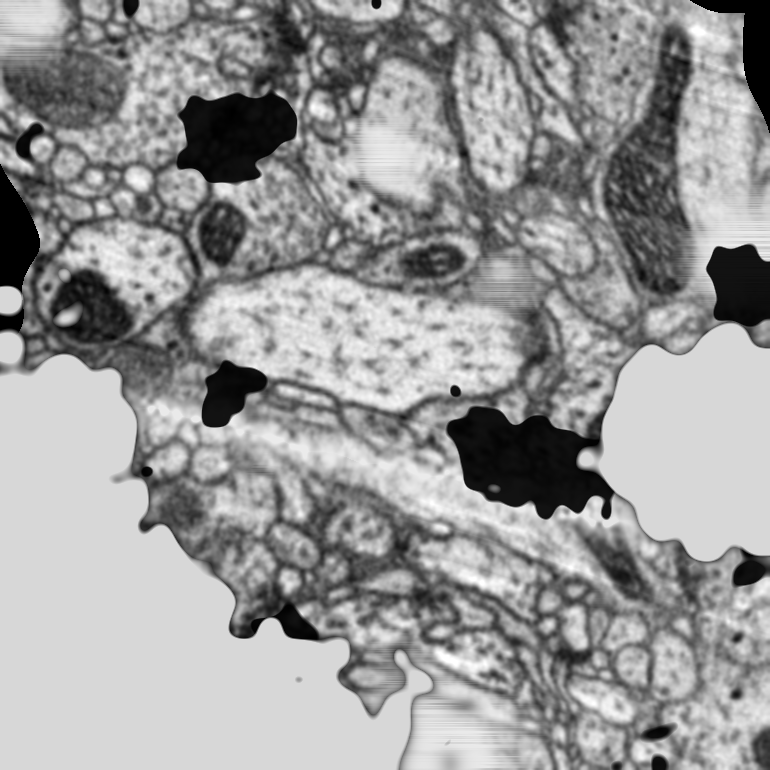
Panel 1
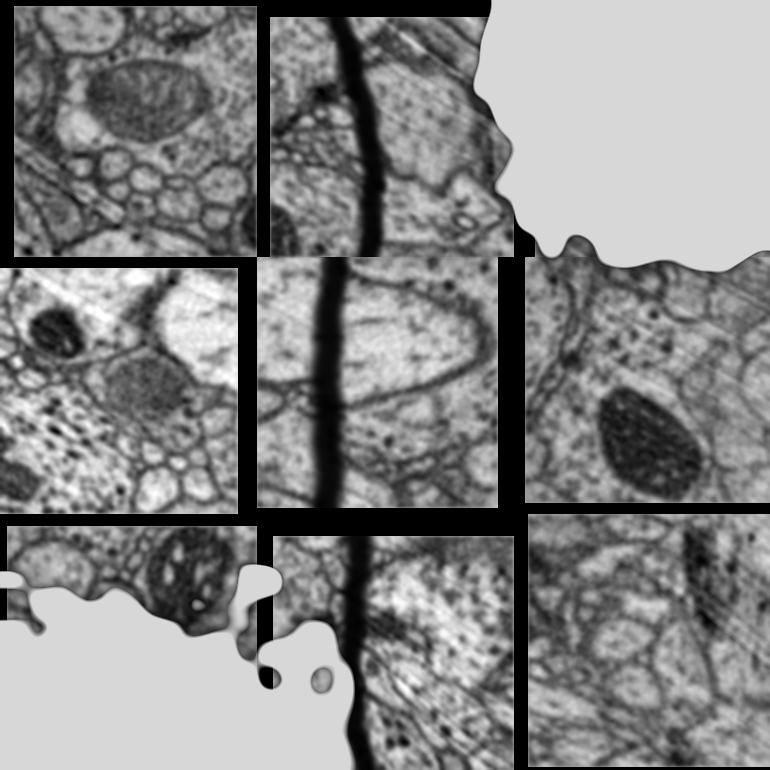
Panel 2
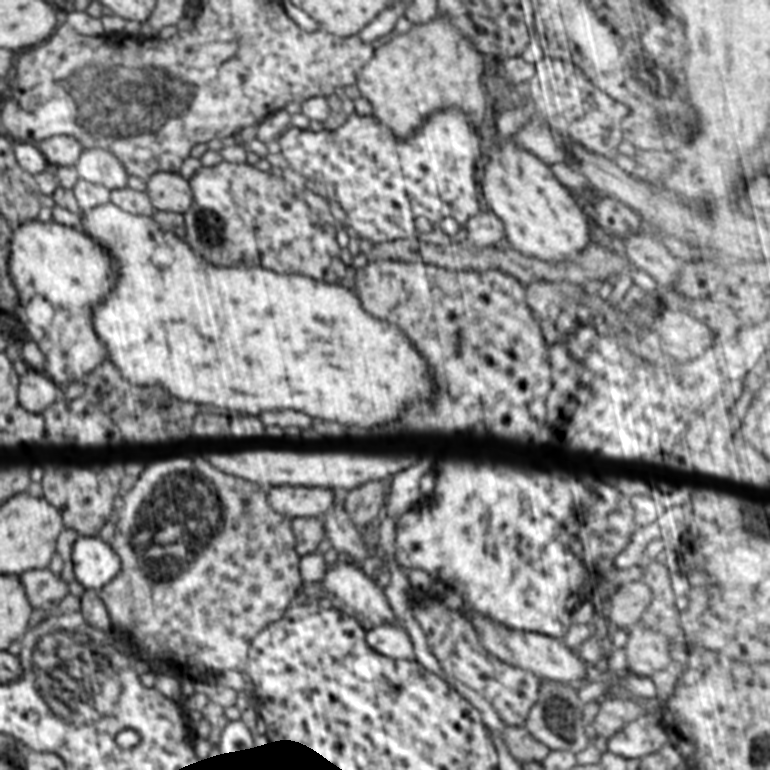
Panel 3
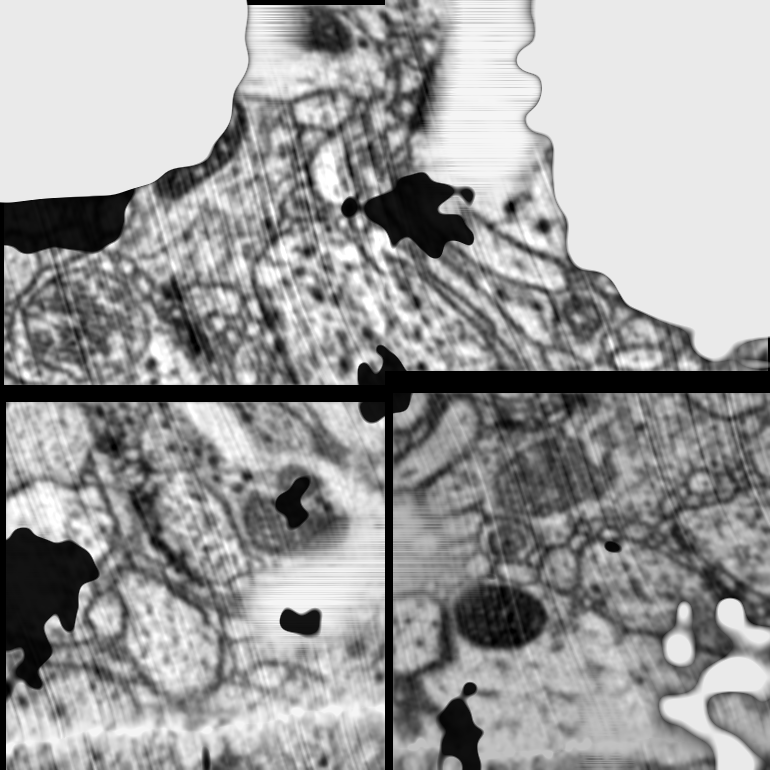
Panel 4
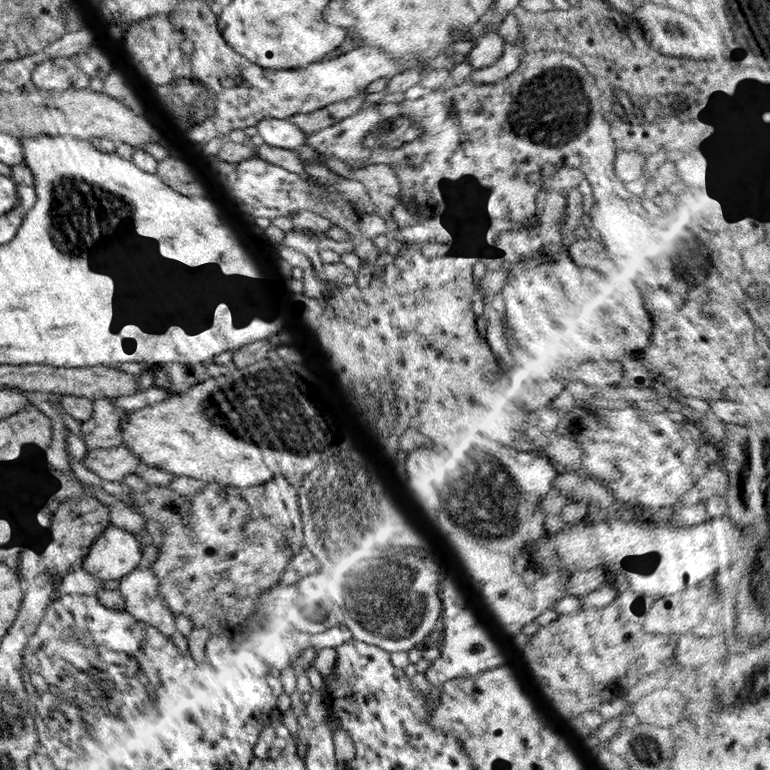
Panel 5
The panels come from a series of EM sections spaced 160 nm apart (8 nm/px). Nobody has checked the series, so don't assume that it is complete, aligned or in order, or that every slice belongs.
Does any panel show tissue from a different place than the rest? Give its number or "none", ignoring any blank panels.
none

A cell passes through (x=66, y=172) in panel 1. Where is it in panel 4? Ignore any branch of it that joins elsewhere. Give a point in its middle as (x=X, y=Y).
(x=457, y=526)

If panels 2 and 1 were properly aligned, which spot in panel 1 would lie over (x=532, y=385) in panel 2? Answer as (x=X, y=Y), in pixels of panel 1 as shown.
(x=516, y=402)

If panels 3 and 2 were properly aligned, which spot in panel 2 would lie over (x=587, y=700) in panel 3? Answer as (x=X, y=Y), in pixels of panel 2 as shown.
(x=555, y=724)

